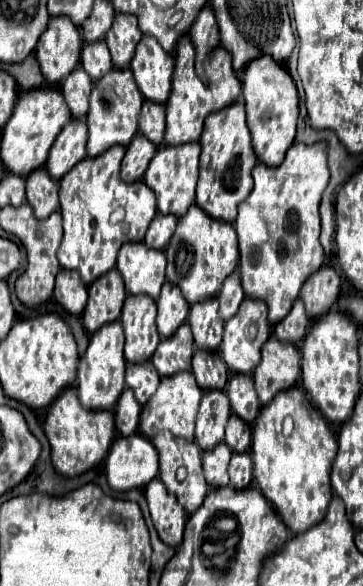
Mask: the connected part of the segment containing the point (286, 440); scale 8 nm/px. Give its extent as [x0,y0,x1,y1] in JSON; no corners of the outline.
[251,386,335,534]

